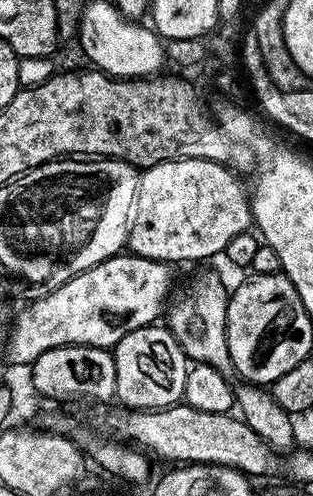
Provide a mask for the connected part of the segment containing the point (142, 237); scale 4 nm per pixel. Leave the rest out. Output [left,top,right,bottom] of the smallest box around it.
[128,158,254,264]

